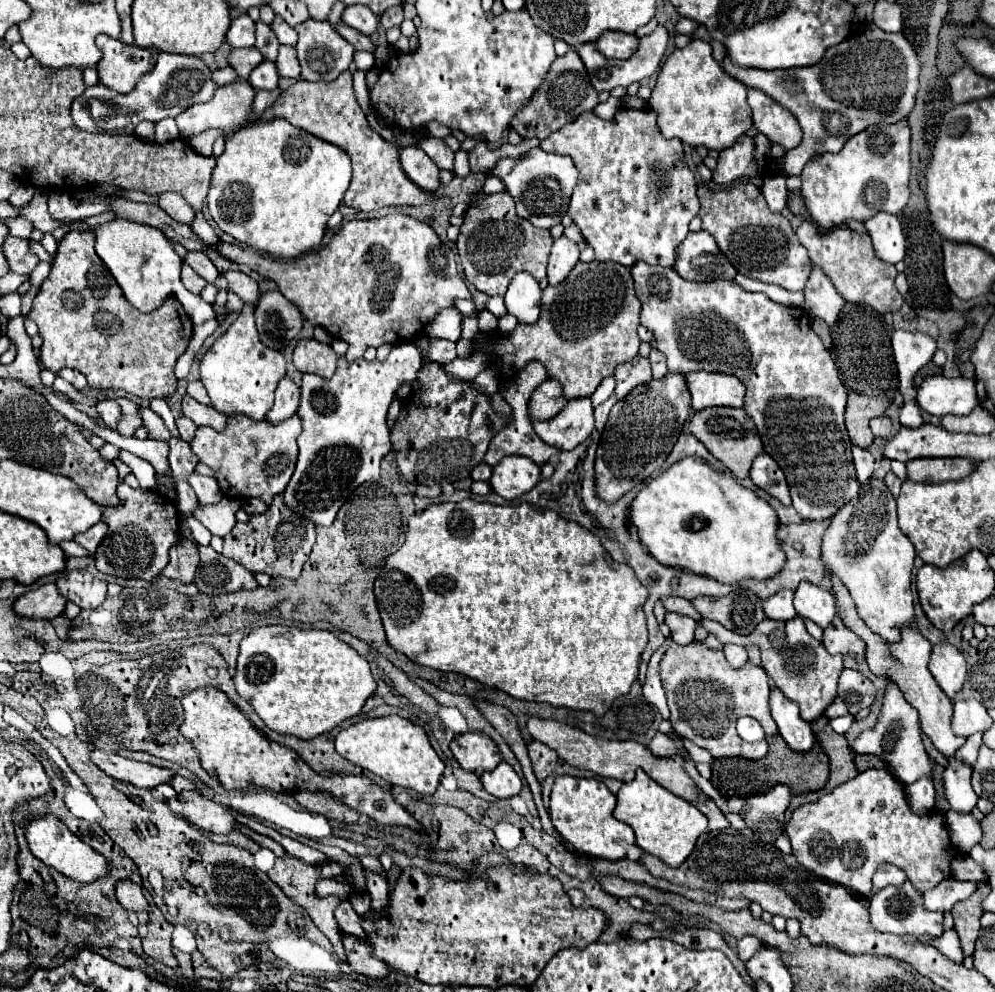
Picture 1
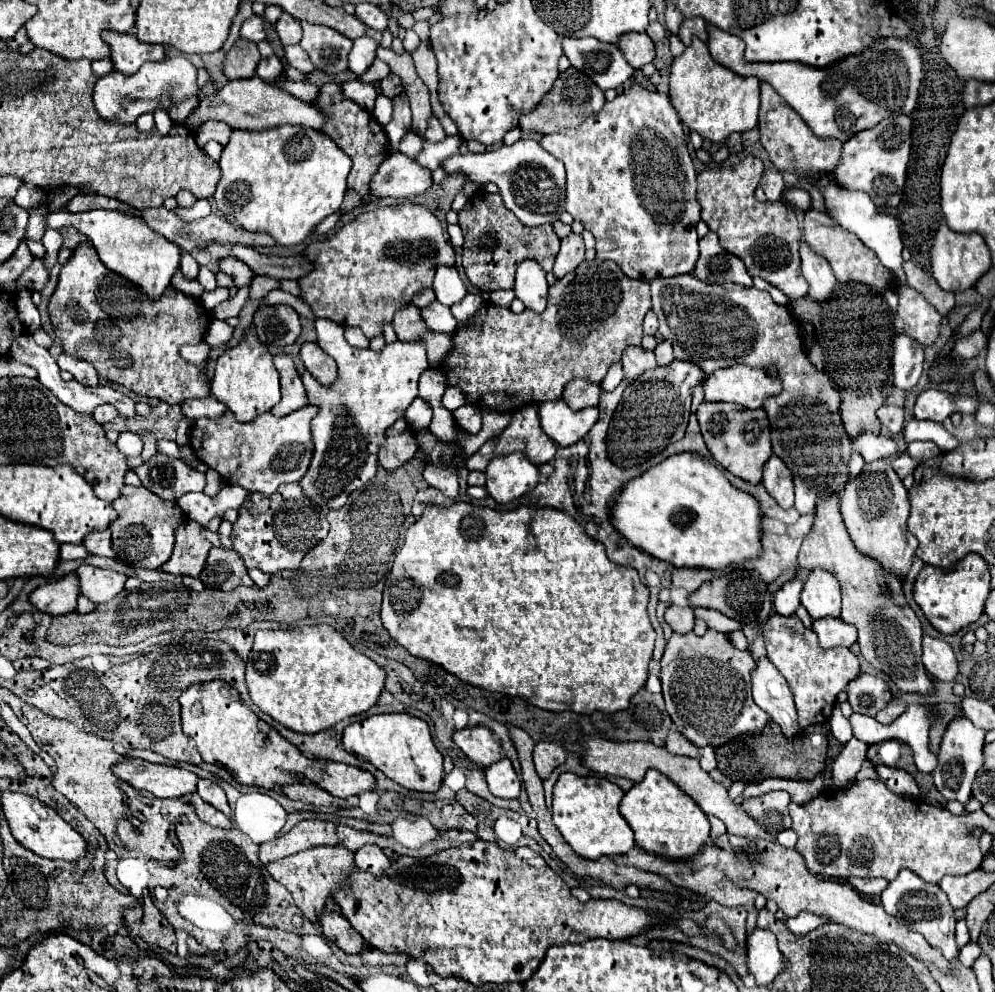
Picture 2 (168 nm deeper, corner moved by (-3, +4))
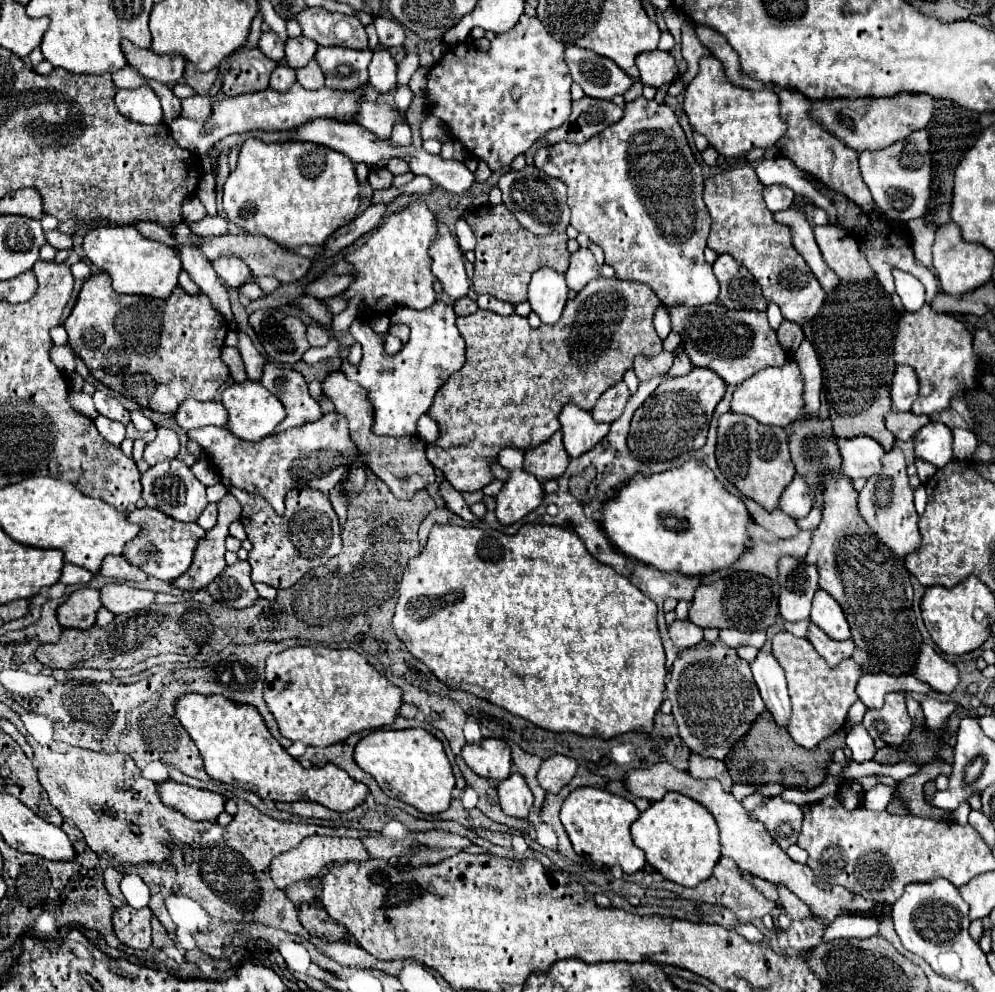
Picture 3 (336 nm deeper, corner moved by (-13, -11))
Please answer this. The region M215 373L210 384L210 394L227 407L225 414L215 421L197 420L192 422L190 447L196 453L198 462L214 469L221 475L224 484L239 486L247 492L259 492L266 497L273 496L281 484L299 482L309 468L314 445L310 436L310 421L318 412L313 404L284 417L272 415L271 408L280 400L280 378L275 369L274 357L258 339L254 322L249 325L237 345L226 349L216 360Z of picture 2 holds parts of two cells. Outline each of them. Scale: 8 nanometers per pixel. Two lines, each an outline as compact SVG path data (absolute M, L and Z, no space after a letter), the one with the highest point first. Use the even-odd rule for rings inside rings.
M254 322L249 325L237 345L226 349L216 360L215 373L210 384L210 394L221 401L223 405L234 413L239 422L249 422L261 415L261 413L270 412L274 405L280 400L280 378L277 369L275 369L274 357L265 345L262 345L258 339Z
M308 404L284 417L275 417L271 412L265 412L254 417L252 421L239 422L234 413L227 409L225 414L215 421L201 419L192 422L189 444L198 457L197 461L205 463L207 468L219 473L225 485L238 485L247 492L259 492L270 497L277 492L281 484L299 482L309 468L314 450L310 436L310 421L317 412L315 405Z

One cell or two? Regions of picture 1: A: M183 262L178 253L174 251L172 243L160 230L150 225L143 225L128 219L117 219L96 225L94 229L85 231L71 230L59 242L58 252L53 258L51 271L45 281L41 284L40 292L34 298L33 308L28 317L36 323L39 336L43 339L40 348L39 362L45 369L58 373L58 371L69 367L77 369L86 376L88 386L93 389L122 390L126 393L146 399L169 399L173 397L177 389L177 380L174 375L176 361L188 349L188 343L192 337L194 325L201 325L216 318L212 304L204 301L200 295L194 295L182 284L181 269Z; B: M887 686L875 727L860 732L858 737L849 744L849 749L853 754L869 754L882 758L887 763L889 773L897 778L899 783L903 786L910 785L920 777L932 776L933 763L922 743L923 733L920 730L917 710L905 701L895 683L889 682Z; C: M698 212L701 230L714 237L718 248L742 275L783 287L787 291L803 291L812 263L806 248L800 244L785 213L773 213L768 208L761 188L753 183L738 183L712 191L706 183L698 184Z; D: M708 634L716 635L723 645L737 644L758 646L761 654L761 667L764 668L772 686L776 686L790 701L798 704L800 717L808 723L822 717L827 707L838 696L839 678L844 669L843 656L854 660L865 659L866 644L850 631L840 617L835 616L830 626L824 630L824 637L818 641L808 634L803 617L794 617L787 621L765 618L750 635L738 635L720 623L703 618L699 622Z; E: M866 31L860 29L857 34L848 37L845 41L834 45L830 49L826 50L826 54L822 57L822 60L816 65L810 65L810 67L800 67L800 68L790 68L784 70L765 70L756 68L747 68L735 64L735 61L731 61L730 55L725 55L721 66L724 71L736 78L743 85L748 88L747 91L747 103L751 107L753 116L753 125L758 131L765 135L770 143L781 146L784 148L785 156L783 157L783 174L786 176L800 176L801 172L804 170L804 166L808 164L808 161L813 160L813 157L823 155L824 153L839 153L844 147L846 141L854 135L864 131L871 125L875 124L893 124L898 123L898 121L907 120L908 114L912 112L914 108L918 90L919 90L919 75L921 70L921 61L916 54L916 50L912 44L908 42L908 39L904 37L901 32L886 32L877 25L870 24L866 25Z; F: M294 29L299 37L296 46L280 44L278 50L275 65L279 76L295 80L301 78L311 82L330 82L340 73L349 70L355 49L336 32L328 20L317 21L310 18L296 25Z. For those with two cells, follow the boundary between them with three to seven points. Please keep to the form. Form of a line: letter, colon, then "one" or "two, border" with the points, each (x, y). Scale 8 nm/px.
A: two, border (91, 230), (95, 253), (134, 307), (148, 312), (172, 297), (179, 302), (193, 325)
B: one
C: one
D: two, border (821, 640), (823, 646), (831, 654), (839, 653), (842, 656)
E: two, border (749, 88), (765, 92), (797, 120), (802, 132), (801, 141), (785, 152)
F: two, border (295, 46), (298, 62), (301, 77)

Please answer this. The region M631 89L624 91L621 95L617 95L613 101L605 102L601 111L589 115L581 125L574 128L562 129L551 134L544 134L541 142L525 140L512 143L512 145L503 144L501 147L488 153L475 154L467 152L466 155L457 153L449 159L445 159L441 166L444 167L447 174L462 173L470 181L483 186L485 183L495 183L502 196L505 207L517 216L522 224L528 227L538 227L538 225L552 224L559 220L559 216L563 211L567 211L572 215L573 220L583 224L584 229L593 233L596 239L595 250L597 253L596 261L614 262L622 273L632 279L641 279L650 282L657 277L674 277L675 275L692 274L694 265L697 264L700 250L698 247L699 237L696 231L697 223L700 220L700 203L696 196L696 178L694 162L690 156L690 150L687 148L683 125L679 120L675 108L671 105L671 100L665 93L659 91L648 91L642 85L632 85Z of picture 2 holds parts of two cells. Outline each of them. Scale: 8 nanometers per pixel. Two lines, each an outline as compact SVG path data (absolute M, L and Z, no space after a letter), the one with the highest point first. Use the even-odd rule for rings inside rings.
M632 85L631 89L617 95L613 101L605 102L601 111L589 115L581 125L574 128L562 129L551 134L544 134L540 145L551 153L553 157L563 161L566 169L566 205L565 210L572 215L573 220L583 224L584 229L593 233L596 239L595 250L596 261L614 262L622 273L632 279L641 279L650 282L657 277L674 277L675 275L692 274L694 265L697 264L700 250L698 247L699 237L696 231L697 223L700 220L700 203L696 196L696 178L694 162L687 148L683 125L679 120L671 100L665 93L659 91L648 91L642 85Z
M521 138L512 145L503 144L488 153L466 155L457 153L445 159L441 166L447 174L462 173L470 181L483 186L495 183L505 207L528 227L552 224L559 220L566 205L566 169L563 161L545 151L540 143Z

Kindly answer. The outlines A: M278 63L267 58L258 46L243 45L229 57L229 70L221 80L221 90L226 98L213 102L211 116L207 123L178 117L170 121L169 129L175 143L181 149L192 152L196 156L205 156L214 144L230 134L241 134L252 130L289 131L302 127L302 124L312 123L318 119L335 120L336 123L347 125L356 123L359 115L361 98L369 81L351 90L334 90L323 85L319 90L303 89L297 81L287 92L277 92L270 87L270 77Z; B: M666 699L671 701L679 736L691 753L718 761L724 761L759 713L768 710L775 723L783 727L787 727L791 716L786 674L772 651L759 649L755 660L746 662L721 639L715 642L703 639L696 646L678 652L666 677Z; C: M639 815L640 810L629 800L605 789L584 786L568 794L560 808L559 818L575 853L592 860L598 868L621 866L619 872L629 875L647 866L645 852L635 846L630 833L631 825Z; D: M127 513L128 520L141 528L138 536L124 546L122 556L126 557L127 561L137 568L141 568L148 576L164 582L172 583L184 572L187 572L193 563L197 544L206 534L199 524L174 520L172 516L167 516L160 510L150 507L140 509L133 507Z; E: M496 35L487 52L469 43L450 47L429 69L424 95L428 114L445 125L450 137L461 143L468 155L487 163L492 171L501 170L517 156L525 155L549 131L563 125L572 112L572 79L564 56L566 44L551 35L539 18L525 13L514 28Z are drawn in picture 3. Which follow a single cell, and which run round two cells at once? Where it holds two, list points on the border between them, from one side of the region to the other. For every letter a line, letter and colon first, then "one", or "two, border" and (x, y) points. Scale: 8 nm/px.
A: two, border (270, 87), (261, 91), (227, 96)
B: two, border (750, 662), (748, 665), (752, 678), (766, 709)
C: one
D: one
E: one

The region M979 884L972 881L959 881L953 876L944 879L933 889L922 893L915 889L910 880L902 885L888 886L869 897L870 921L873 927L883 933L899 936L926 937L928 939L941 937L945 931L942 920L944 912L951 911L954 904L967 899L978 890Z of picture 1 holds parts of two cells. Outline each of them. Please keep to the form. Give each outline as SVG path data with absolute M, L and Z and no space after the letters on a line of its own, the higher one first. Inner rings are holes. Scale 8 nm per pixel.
M953 876L944 879L933 889L929 889L922 894L923 905L929 911L948 912L954 908L954 904L967 899L978 890L979 884L972 881L959 881Z
M910 880L902 885L888 886L869 897L870 921L873 927L883 933L899 936L926 937L928 939L941 937L945 931L942 920L944 912L929 911L923 905L922 892L915 889Z

